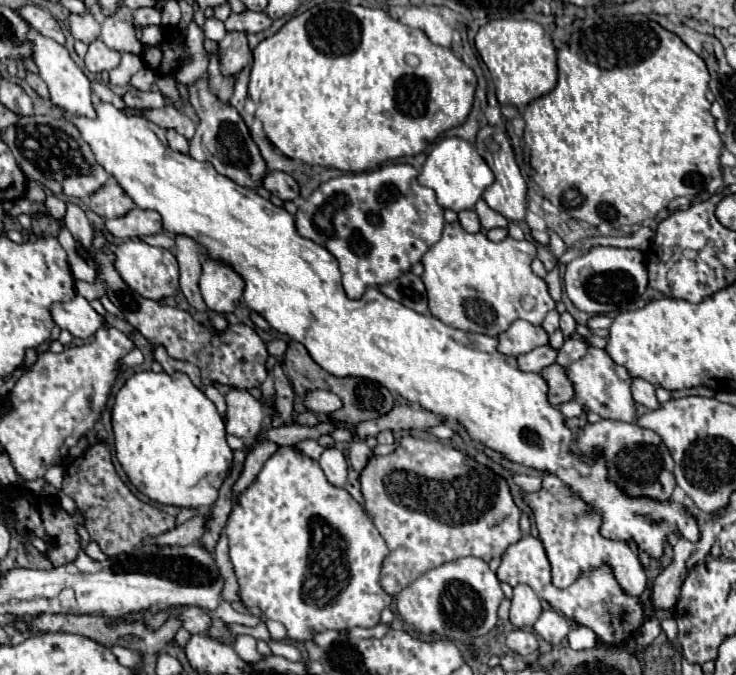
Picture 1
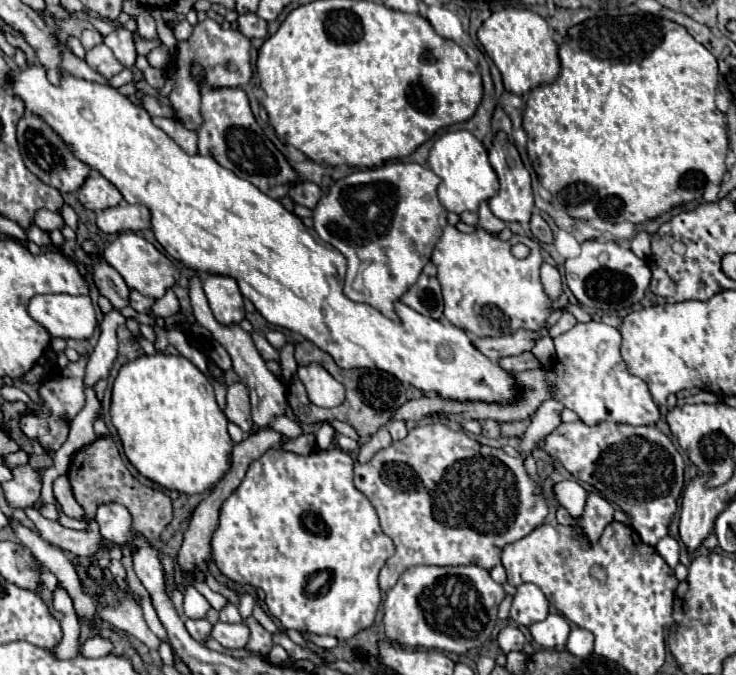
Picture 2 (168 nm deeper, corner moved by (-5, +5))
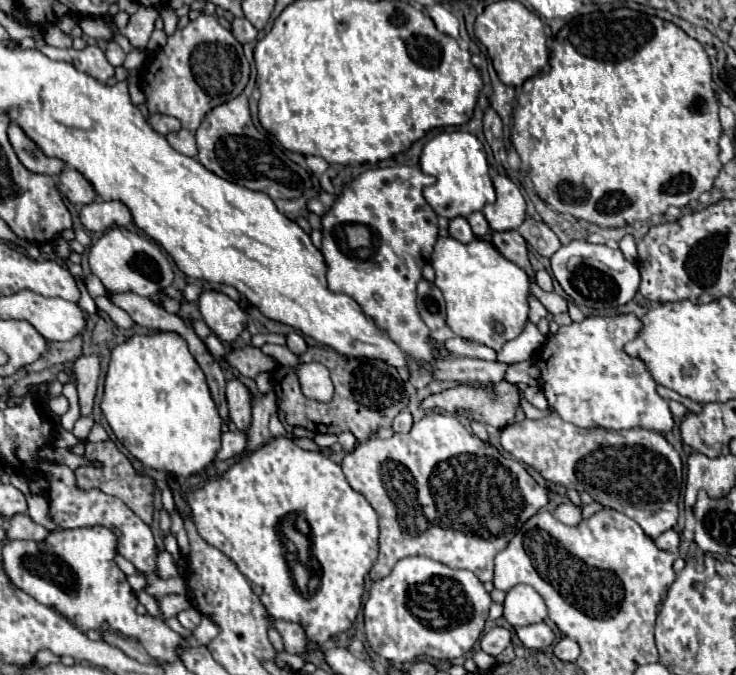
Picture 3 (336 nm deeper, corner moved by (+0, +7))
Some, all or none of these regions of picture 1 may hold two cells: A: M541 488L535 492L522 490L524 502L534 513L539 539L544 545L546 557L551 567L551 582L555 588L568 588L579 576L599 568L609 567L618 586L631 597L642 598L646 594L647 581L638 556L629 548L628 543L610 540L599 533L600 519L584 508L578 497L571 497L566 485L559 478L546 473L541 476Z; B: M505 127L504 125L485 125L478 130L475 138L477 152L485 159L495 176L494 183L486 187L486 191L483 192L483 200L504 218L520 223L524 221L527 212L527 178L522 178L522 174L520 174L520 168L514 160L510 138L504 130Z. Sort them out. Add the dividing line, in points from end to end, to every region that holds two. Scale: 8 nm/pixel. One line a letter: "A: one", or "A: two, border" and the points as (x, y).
A: one
B: one

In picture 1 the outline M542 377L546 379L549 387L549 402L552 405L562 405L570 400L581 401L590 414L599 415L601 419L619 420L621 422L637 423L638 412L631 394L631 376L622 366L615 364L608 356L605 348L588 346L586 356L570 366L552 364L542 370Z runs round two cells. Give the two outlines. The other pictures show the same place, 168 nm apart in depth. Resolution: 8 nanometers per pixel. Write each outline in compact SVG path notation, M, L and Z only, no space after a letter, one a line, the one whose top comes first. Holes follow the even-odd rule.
M588 346L586 356L567 367L568 376L574 384L575 399L581 401L590 414L599 415L601 419L619 420L637 423L638 412L631 394L631 376L622 366L615 364L605 348Z
M552 364L542 370L542 377L546 379L549 387L549 402L552 405L562 405L575 399L576 392L573 382L568 376L567 367Z

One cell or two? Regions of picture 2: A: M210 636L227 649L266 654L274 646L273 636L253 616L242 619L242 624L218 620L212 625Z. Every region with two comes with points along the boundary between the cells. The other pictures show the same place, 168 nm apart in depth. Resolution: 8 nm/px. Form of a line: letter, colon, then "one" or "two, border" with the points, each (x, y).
A: two, border (241, 624), (247, 627), (249, 633), (243, 648)

